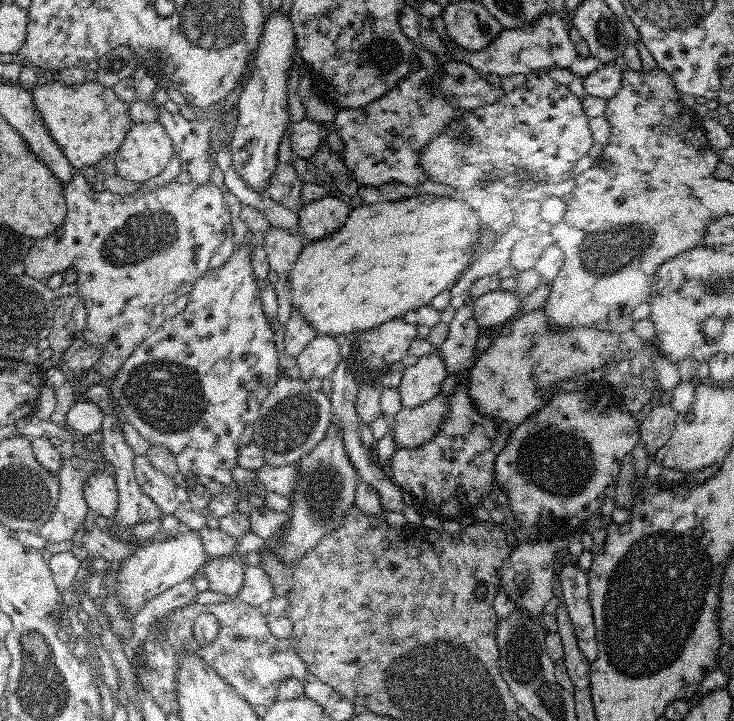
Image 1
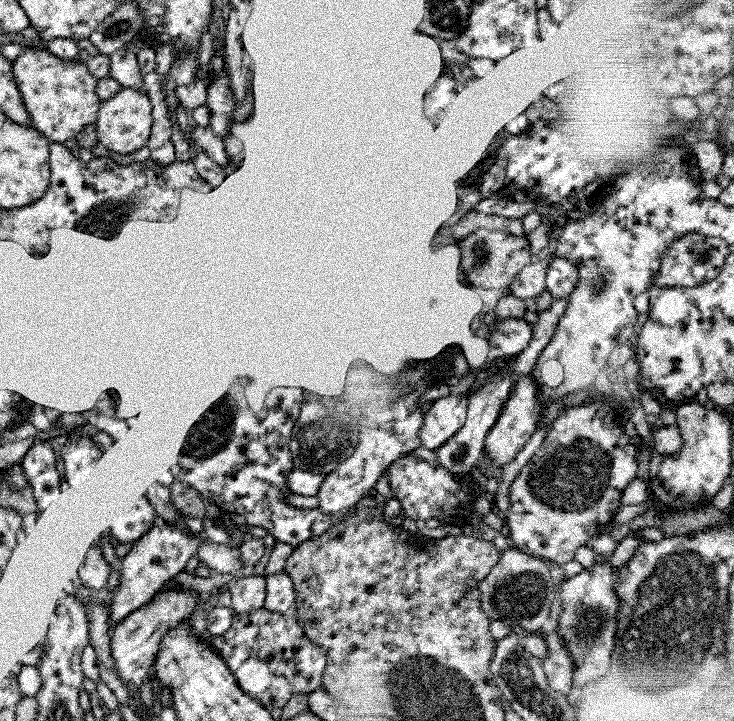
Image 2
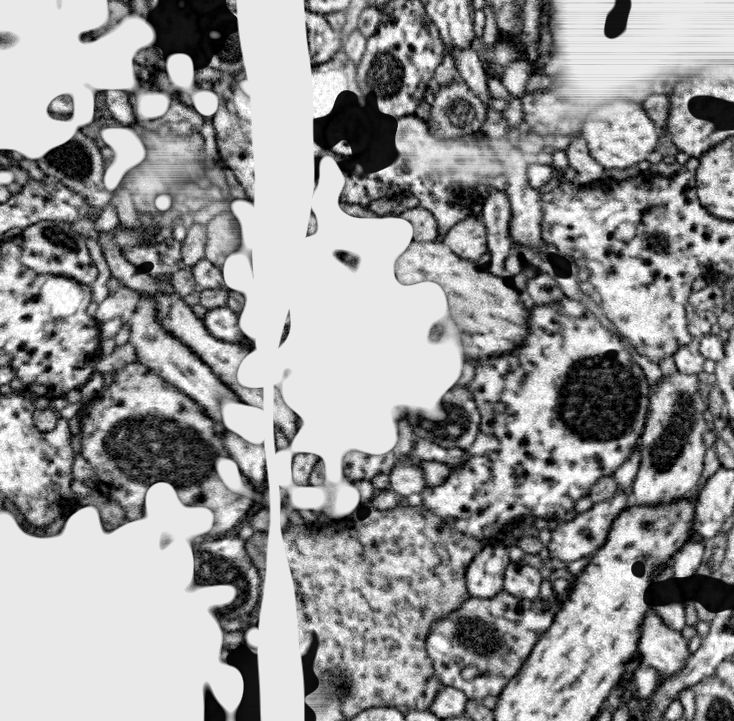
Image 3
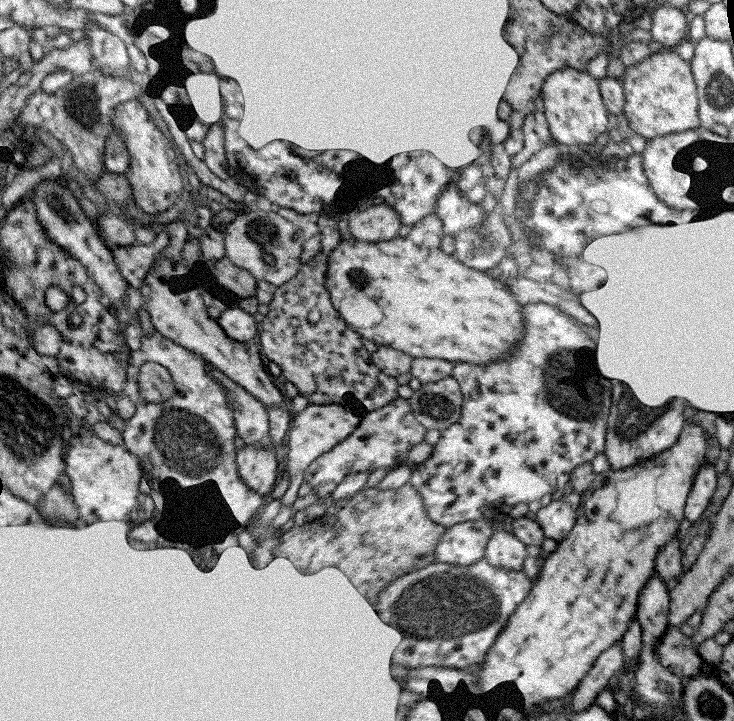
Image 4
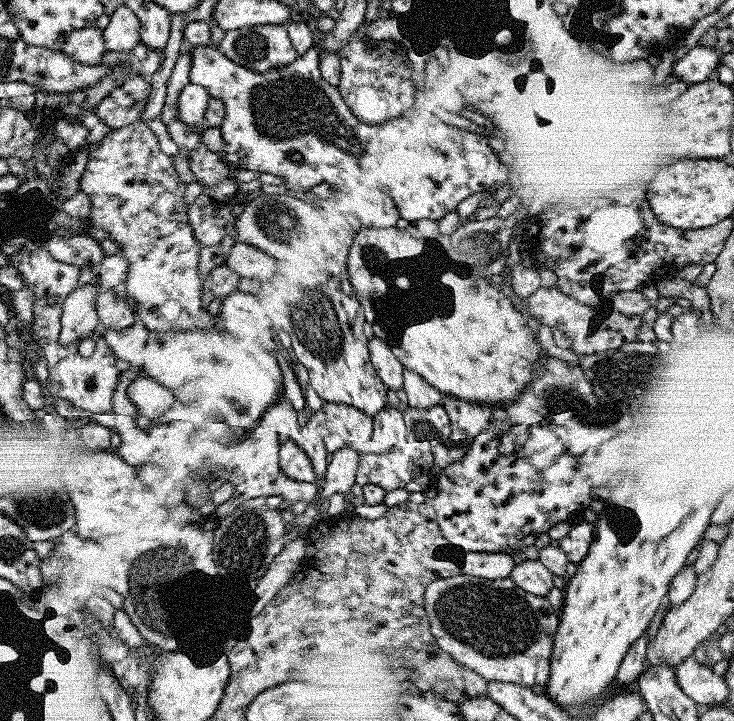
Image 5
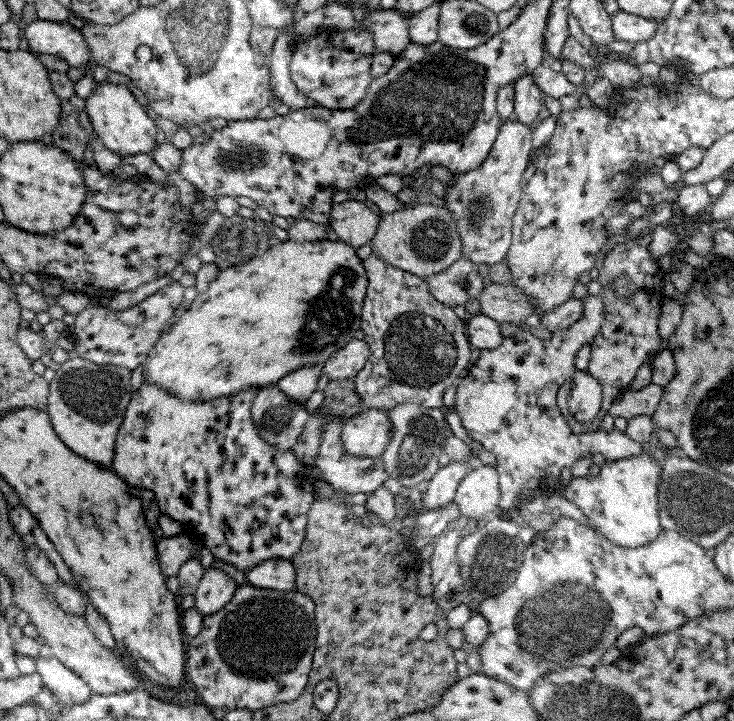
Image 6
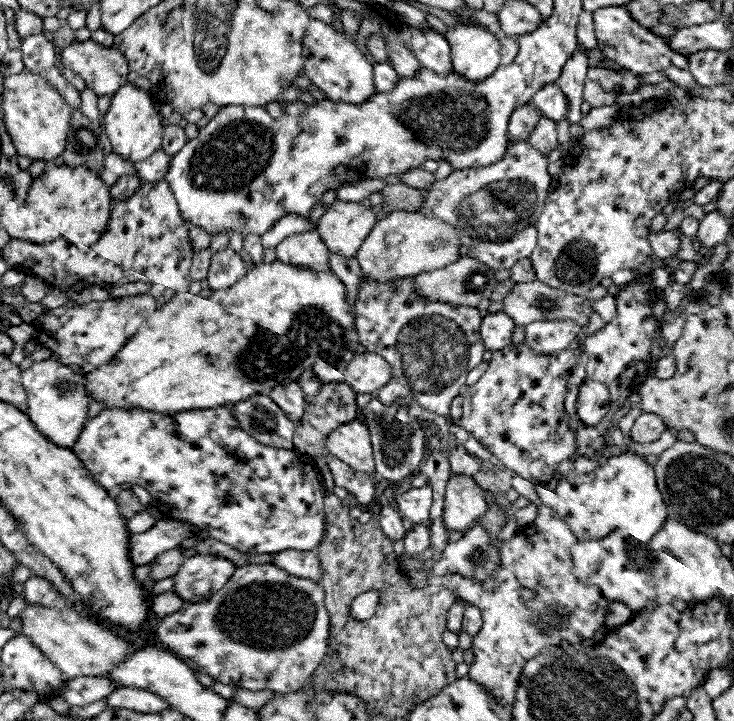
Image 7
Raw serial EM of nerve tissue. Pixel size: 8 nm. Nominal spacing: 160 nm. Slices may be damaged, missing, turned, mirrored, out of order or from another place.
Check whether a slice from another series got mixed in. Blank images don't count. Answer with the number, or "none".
none

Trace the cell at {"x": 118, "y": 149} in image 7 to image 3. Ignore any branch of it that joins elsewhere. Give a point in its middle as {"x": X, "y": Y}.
{"x": 620, "y": 136}

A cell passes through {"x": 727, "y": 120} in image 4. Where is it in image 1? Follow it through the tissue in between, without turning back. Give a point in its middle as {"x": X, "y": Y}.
{"x": 15, "y": 105}

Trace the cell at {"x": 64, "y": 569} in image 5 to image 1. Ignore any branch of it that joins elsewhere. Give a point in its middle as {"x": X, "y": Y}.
{"x": 575, "y": 583}

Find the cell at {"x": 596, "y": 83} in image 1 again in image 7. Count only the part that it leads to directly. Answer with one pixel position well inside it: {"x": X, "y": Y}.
{"x": 687, "y": 40}

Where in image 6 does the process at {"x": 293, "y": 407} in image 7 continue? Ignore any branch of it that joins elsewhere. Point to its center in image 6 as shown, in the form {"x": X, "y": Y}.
{"x": 303, "y": 383}

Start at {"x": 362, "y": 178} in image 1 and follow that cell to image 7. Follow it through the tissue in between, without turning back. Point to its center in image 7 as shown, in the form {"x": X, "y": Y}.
{"x": 244, "y": 169}

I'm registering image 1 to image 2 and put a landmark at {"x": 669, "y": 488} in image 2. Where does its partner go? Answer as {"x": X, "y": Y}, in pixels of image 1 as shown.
{"x": 655, "y": 472}

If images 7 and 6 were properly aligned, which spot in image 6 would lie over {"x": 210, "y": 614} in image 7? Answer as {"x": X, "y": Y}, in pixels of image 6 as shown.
{"x": 220, "y": 639}

